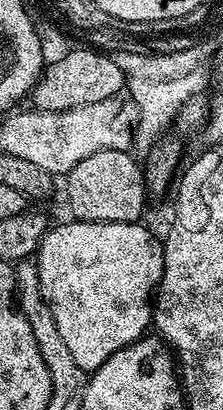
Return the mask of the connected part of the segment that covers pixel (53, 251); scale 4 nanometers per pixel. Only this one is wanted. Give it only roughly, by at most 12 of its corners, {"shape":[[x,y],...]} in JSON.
{"shape":[[144,223],[53,224],[34,254],[85,373],[152,325]]}

